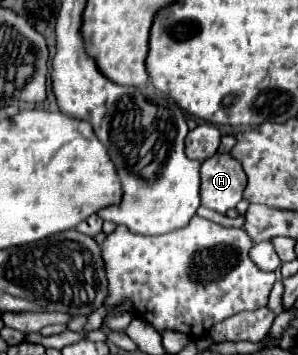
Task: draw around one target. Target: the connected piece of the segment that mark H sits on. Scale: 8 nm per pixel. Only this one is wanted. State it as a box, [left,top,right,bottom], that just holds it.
[201,152,247,214]

